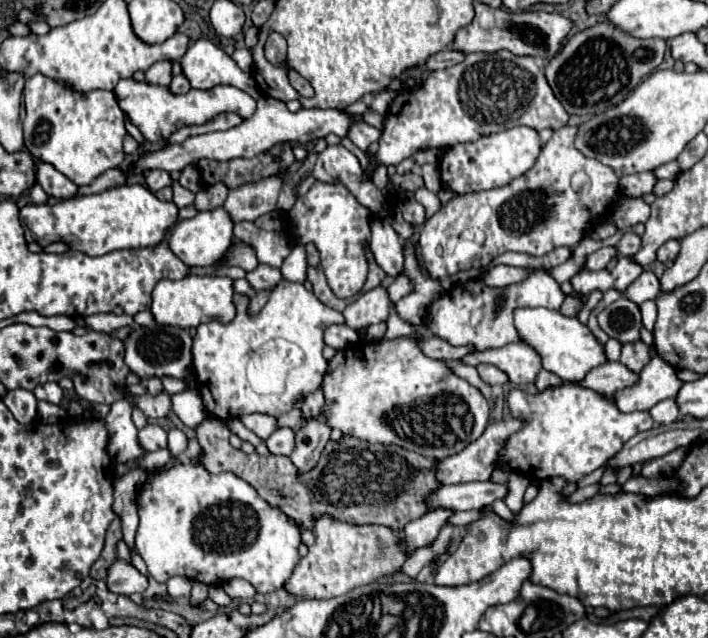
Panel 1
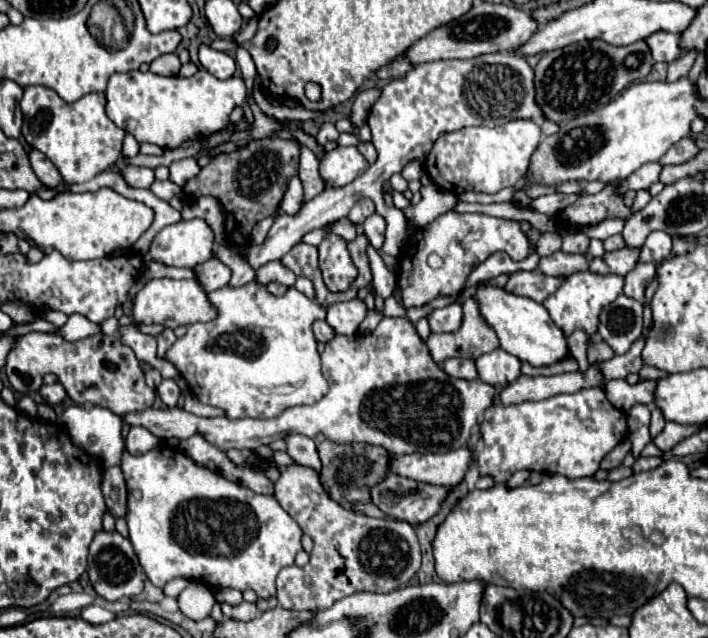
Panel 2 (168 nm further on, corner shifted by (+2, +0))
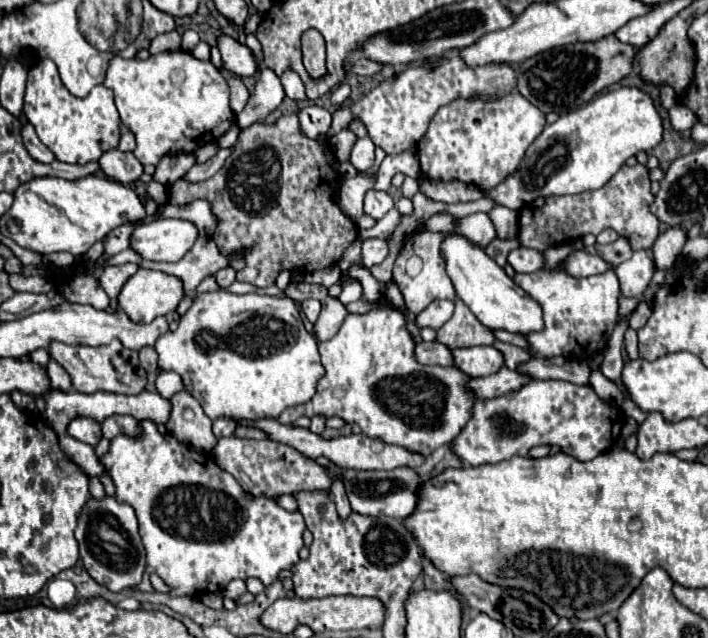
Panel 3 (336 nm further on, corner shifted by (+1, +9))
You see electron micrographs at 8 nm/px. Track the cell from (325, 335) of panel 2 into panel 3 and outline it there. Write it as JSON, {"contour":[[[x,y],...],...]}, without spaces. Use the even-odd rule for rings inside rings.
{"contour":[[[305,300],[305,302],[303,302],[303,312],[305,312],[307,320],[309,320],[311,324],[315,324],[317,318],[319,318],[319,312],[321,312],[319,300]]]}

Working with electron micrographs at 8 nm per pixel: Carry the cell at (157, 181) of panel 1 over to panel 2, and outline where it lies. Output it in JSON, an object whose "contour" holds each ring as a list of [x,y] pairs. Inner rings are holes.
{"contour":[[[128,165],[128,167],[124,167],[122,177],[130,187],[150,187],[154,183],[154,171],[148,167]]]}

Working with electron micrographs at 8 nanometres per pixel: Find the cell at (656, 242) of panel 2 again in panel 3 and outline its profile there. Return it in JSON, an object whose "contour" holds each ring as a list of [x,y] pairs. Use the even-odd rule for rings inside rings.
{"contour":[[[635,164],[633,168],[621,166],[619,172],[599,190],[537,198],[519,212],[519,242],[521,246],[545,252],[553,244],[613,228],[619,236],[629,236],[633,250],[649,250],[659,238],[659,220],[649,212],[649,200],[653,198],[649,184],[647,168]]]}

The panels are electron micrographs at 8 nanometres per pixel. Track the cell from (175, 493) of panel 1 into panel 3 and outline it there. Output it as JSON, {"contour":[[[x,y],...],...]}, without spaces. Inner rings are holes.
{"contour":[[[141,424],[145,430],[143,438],[137,440],[125,434],[113,438],[111,450],[101,462],[113,478],[117,500],[129,504],[137,514],[139,536],[147,548],[147,564],[173,588],[173,596],[191,596],[195,590],[221,592],[235,578],[259,578],[263,586],[271,586],[281,570],[289,570],[299,560],[305,530],[301,512],[289,512],[267,496],[251,496],[207,454],[189,450],[167,432],[161,434],[155,424]]]}

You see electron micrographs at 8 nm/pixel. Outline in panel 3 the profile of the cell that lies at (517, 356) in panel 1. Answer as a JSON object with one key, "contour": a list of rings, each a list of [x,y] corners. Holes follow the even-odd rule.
{"contour":[[[495,346],[457,348],[453,350],[453,358],[455,358],[455,366],[473,378],[489,376],[499,368],[503,368],[505,364],[503,354]]]}

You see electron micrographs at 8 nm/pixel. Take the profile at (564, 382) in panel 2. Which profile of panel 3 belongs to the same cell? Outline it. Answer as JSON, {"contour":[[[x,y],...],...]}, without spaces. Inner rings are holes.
{"contour":[[[501,368],[501,372],[495,372],[493,376],[473,378],[469,382],[469,388],[473,390],[473,394],[477,398],[497,398],[497,396],[505,396],[509,392],[515,392],[515,390],[523,388],[531,380],[533,380],[531,376],[521,374],[519,370]]]}

